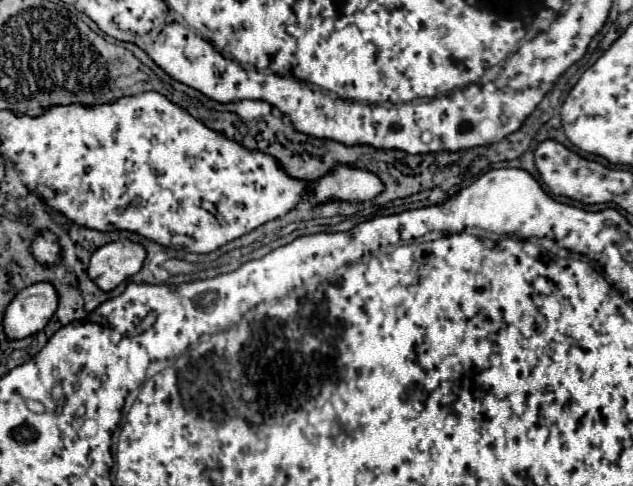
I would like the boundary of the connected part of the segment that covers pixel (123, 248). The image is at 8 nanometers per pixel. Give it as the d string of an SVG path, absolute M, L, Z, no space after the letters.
M117 239L91 255L87 273L103 291L111 291L135 275L143 267L145 257L147 251L141 243Z

